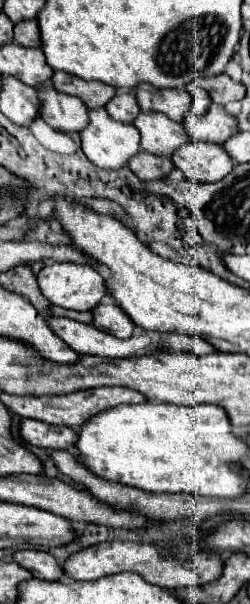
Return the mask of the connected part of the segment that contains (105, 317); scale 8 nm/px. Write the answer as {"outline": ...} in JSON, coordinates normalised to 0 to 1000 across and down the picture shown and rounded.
{"outline":[[[404,500],[396,507],[372,510],[372,526],[380,540],[396,546],[420,546],[468,560],[524,560],[540,536],[532,530],[452,500]]]}

